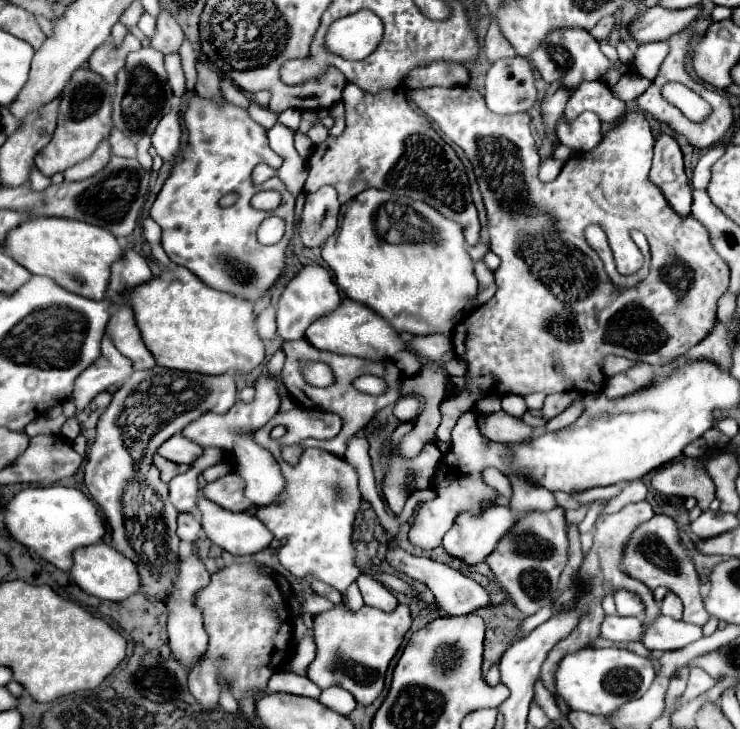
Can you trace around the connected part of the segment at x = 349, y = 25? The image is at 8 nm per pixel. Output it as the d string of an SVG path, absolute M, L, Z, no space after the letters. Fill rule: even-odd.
M358 11L356 15L348 15L344 19L338 19L334 21L330 27L328 27L328 33L326 33L326 49L330 53L336 53L340 55L342 59L350 59L350 61L360 61L360 59L366 59L382 41L382 33L384 33L384 27L382 27L382 21L378 15L374 15L372 11Z

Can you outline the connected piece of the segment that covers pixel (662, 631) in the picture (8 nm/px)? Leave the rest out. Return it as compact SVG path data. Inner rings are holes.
M660 615L660 619L652 623L652 627L646 627L642 643L650 651L652 649L674 651L698 641L700 637L702 637L702 627Z

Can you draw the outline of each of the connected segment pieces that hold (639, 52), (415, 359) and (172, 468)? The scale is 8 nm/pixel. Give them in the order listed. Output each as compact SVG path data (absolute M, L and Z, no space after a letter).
M654 41L654 43L638 45L638 49L634 53L634 65L636 65L638 75L642 75L646 79L654 79L658 75L660 65L668 55L668 49L670 49L668 41Z
M404 349L404 351L400 351L400 357L394 357L394 365L402 371L404 377L412 377L412 375L416 375L420 371L422 361L420 361L420 357L416 353Z
M156 455L156 459L152 459L152 463L156 463L156 467L160 467L160 473L162 473L162 479L164 483L168 483L172 477L184 473L190 469L190 465L178 465L178 463L172 463L160 455Z

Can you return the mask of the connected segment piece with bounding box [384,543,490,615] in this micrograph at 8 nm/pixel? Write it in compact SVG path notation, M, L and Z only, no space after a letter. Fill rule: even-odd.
M390 543L388 551L386 551L386 555L384 555L384 561L386 561L392 569L396 569L396 571L408 575L410 579L416 579L416 581L426 583L426 585L430 587L430 591L434 593L438 613L446 613L446 615L468 615L468 613L476 611L478 607L484 607L484 605L490 603L488 593L486 593L474 579L470 579L470 577L466 577L466 575L462 575L462 573L458 573L458 571L454 571L454 569L442 565L442 563L436 563L436 561L432 561L432 559L414 557L414 555L410 555L408 551L402 551L400 547L396 547L394 543Z

